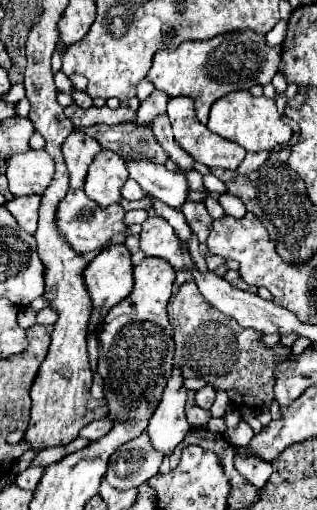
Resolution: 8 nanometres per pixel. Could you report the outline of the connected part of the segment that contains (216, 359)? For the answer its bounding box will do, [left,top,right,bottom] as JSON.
[169,282,289,408]

